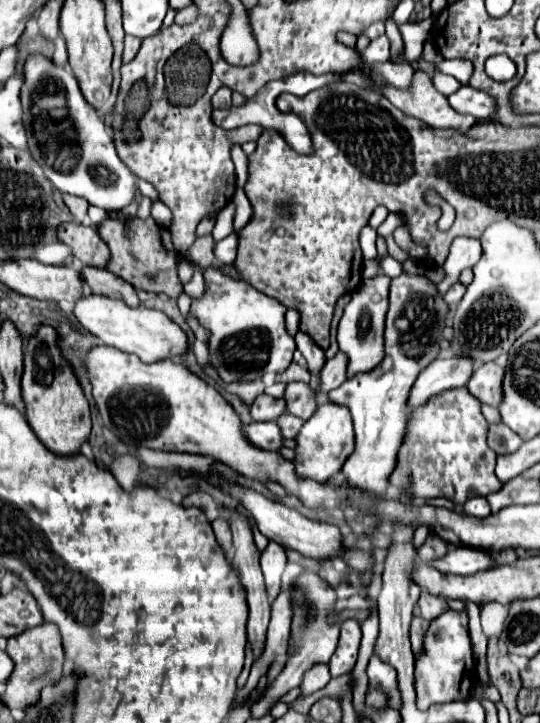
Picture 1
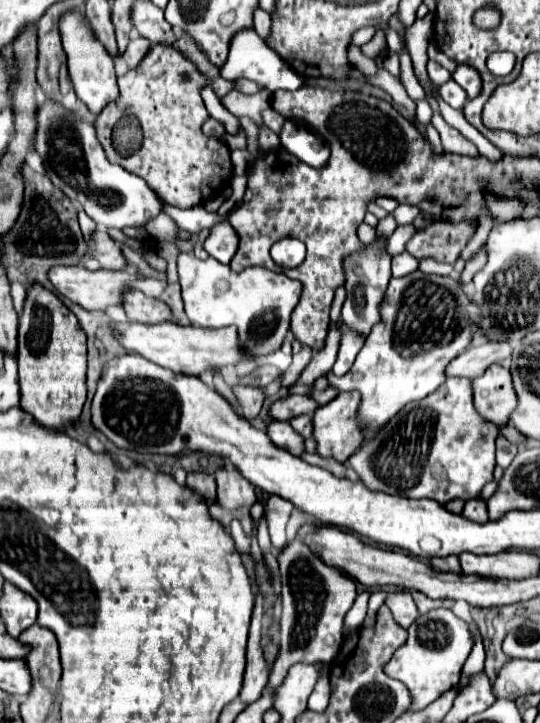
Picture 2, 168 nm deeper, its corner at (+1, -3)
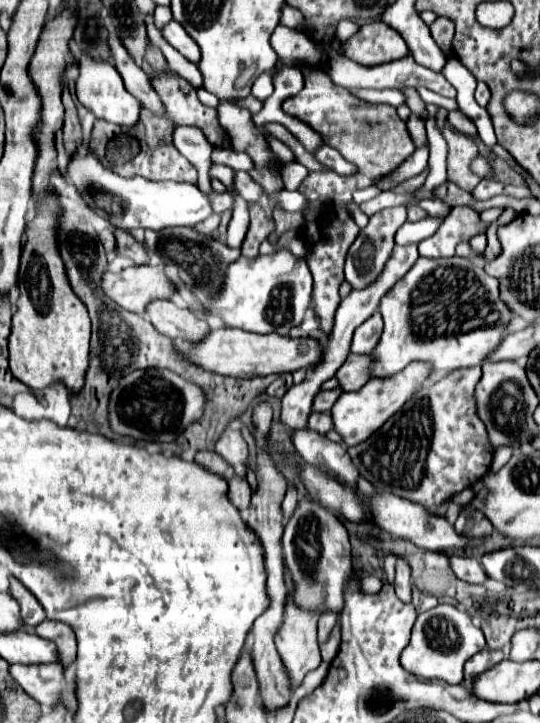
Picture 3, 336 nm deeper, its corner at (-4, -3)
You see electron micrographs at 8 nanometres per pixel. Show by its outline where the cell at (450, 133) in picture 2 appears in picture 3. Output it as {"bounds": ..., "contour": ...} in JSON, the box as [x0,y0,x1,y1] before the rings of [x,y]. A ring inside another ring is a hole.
{"bounds":[472,156,492,178],"contour":[[[478,156],[478,158],[472,162],[472,172],[474,172],[474,174],[478,174],[480,178],[490,178],[490,176],[492,176],[490,164],[488,164],[482,156]]]}

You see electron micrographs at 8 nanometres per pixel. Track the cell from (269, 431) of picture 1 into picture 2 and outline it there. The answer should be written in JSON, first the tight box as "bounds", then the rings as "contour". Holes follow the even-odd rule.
{"bounds":[267,420,303,456],"contour":[[[273,420],[267,426],[267,436],[277,448],[283,448],[283,450],[291,452],[293,456],[299,456],[303,452],[303,438],[287,422]]]}

